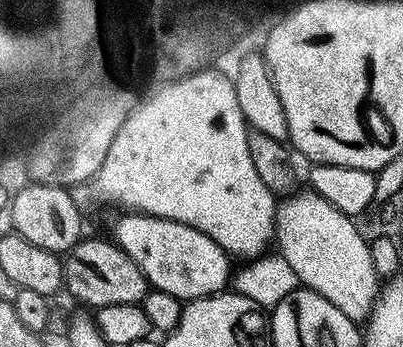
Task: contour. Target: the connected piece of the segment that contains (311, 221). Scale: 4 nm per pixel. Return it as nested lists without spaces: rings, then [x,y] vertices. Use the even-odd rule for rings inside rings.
[[[313,189],[295,190],[277,204],[274,212],[276,247],[295,270],[303,288],[320,293],[344,317],[361,324],[370,318],[380,292],[380,276],[372,261],[370,243],[358,232],[351,216],[340,213]]]

